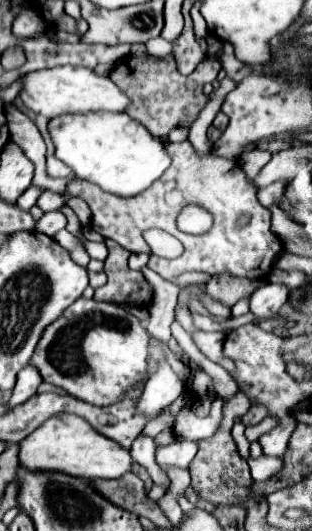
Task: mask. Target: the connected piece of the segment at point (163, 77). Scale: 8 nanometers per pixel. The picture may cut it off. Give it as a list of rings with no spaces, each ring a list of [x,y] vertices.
[[[209,35],[207,41],[207,55],[205,61],[189,75],[181,75],[175,67],[175,61],[161,61],[155,59],[151,63],[137,63],[135,57],[123,57],[115,71],[111,73],[111,79],[117,87],[121,87],[121,91],[125,91],[131,99],[129,105],[129,115],[133,119],[137,119],[139,123],[143,123],[143,127],[147,127],[147,131],[151,131],[151,135],[165,139],[169,135],[171,129],[175,127],[185,127],[191,129],[193,121],[199,117],[201,109],[209,103],[209,95],[203,93],[203,85],[211,83],[217,79],[219,71],[221,71],[221,63],[215,59],[215,53],[221,47],[219,38]]]

